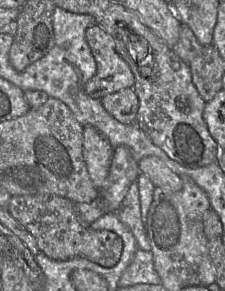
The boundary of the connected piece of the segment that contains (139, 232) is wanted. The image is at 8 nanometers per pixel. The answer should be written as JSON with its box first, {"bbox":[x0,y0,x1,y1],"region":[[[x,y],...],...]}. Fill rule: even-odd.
{"bbox":[116,181,151,251],"region":[[[134,181],[124,197],[119,210],[116,212],[120,221],[133,233],[138,249],[151,251],[145,225],[141,219],[139,186]]]}

